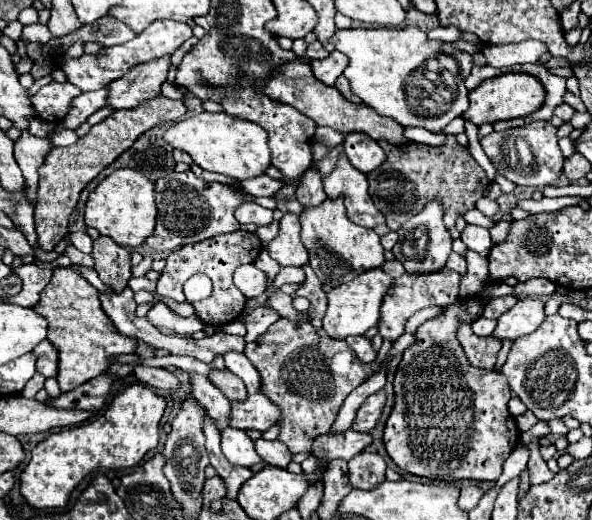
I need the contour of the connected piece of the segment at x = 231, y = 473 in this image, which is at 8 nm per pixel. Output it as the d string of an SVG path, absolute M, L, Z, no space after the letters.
M207 419L207 423L205 423L205 427L203 427L203 431L205 431L205 449L207 449L207 455L209 455L209 459L211 459L211 467L217 471L217 475L221 477L221 481L225 483L225 487L227 487L227 495L225 495L225 499L237 499L237 493L239 493L239 489L241 489L241 485L253 475L251 473L251 469L247 469L247 467L237 467L237 465L231 465L225 457L223 457L223 453L221 453L221 447L219 447L219 431L215 431L215 423L209 423L209 419Z

